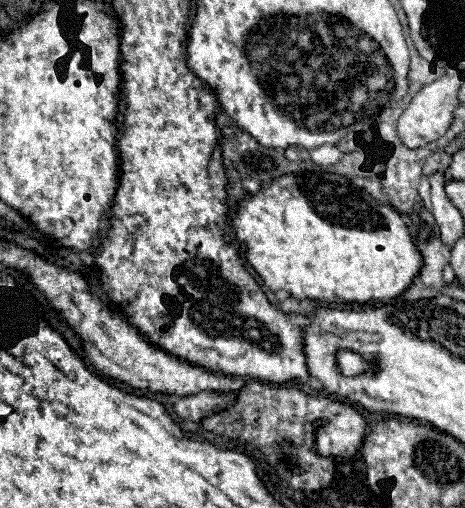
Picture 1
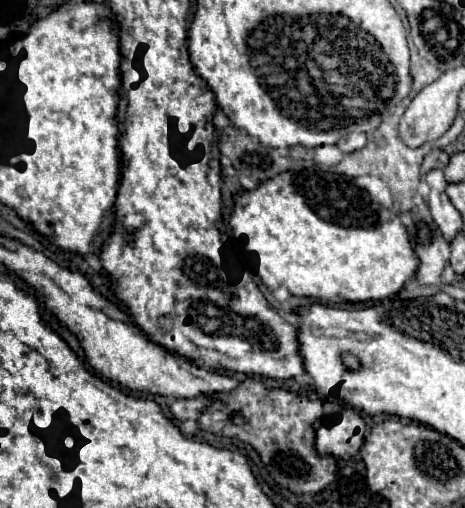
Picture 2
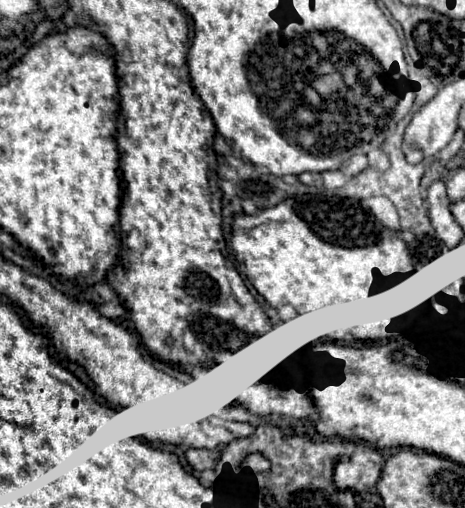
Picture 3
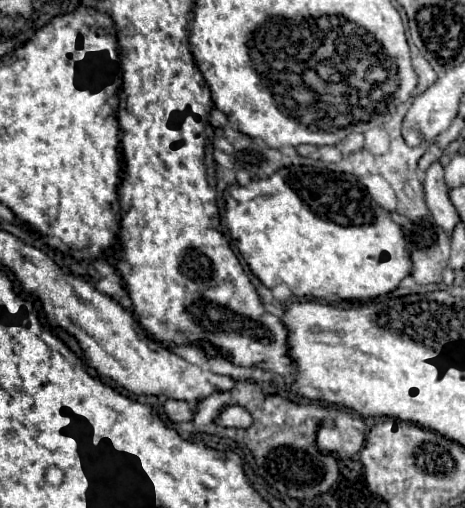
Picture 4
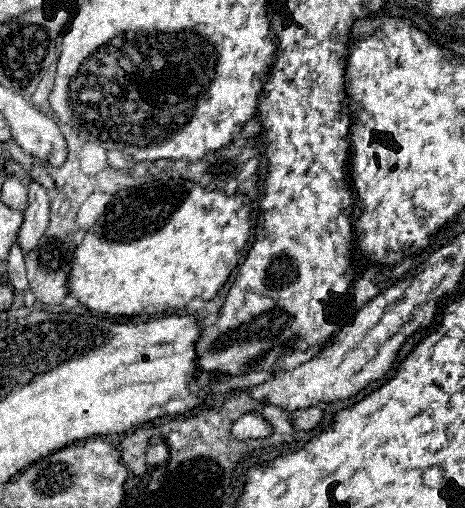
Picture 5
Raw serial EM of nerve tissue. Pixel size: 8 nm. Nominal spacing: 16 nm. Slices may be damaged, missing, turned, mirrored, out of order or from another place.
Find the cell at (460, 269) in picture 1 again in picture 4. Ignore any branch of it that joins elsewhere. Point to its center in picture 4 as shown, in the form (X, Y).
(459, 257)

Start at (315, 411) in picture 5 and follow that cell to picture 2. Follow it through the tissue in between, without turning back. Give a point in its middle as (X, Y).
(185, 410)

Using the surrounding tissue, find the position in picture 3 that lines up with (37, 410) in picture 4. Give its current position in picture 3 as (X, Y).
(49, 445)

